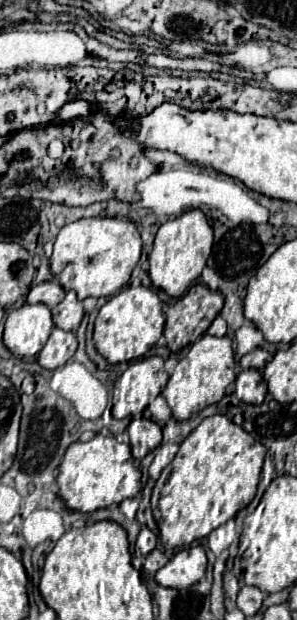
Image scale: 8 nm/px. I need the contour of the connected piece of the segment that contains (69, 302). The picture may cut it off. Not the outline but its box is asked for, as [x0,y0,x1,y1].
[51,291,83,333]

